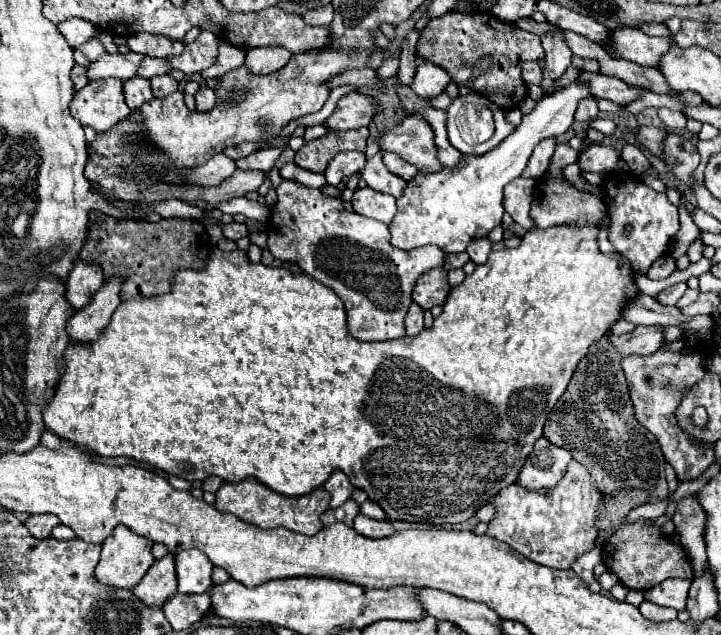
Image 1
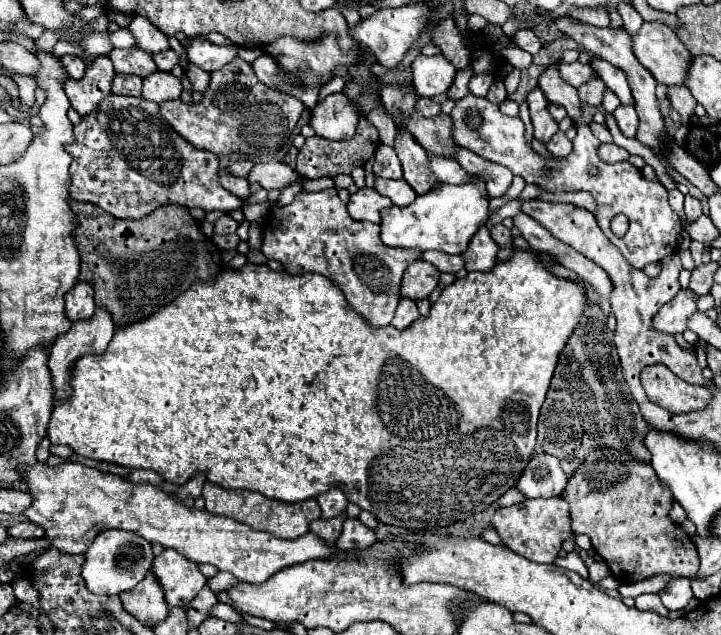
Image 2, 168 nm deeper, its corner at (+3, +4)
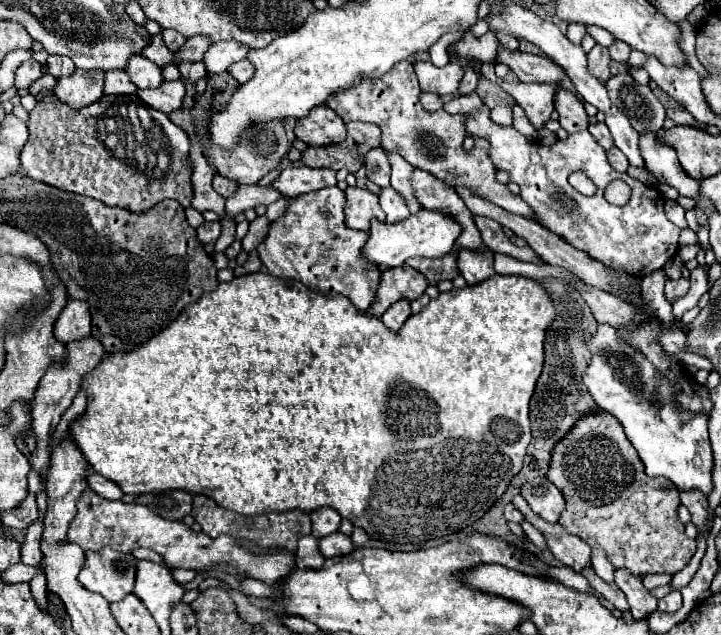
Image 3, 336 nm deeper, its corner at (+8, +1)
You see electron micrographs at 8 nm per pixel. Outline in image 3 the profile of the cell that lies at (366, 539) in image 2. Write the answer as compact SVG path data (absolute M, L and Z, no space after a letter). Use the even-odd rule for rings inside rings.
M336 531L336 533L320 539L318 549L320 549L320 553L322 553L324 557L330 559L330 557L336 557L336 555L348 555L348 553L352 553L354 545L352 545L350 537L346 537L346 535L342 535L340 531Z

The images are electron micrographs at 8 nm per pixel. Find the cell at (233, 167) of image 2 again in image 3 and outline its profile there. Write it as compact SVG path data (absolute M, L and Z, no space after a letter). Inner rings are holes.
M214 175L214 189L216 189L216 193L220 195L220 197L232 197L234 195L234 189L238 189L238 185L234 183L234 181L226 181L226 177L222 177L222 175Z

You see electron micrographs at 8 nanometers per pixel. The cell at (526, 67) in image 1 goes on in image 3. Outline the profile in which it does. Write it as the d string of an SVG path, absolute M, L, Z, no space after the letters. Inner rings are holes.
M488 31L482 37L474 37L472 33L464 33L460 41L456 41L448 53L458 55L460 59L478 59L482 63L492 63L496 57L500 43L492 31Z

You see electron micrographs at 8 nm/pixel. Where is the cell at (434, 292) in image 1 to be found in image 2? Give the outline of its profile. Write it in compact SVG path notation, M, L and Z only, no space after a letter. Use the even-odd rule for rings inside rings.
M417 260L403 274L401 296L417 302L417 300L429 298L429 294L437 286L439 286L439 270L435 270L435 266L431 266L429 262Z

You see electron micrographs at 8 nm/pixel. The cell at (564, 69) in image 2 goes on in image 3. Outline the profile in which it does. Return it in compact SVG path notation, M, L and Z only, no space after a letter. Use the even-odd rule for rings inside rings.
M506 47L498 49L494 63L508 65L522 83L562 83L562 77L566 75L560 65L544 55L510 51Z

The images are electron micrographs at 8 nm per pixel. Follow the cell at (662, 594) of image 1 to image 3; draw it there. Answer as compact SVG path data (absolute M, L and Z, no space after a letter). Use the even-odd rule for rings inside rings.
M670 591L664 599L658 601L658 609L664 613L676 613L682 607L682 595L680 591Z

